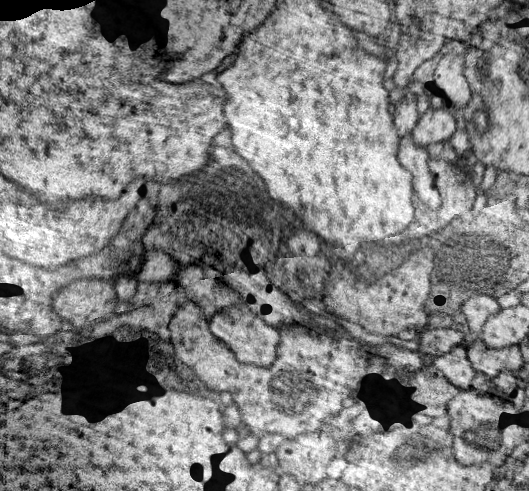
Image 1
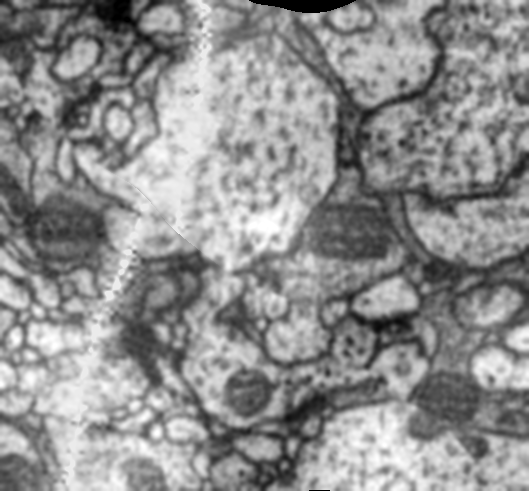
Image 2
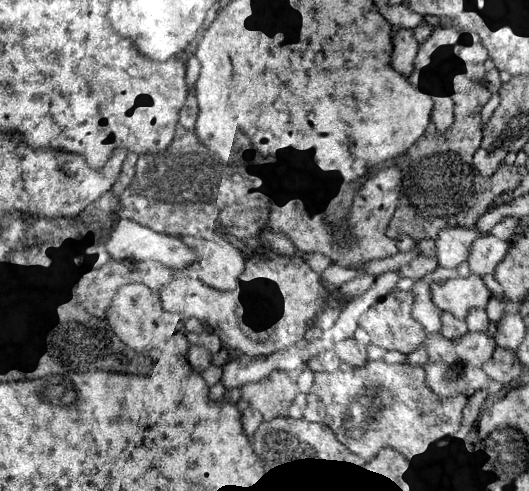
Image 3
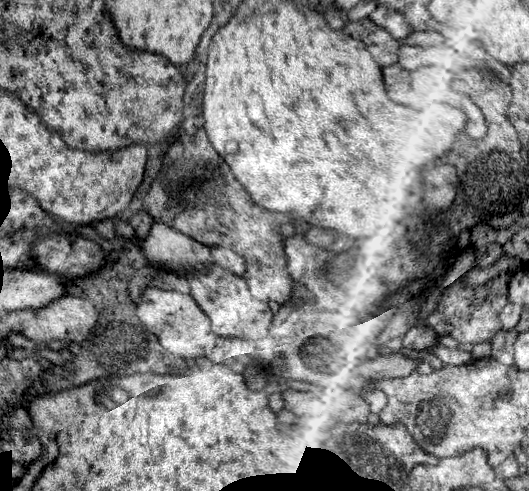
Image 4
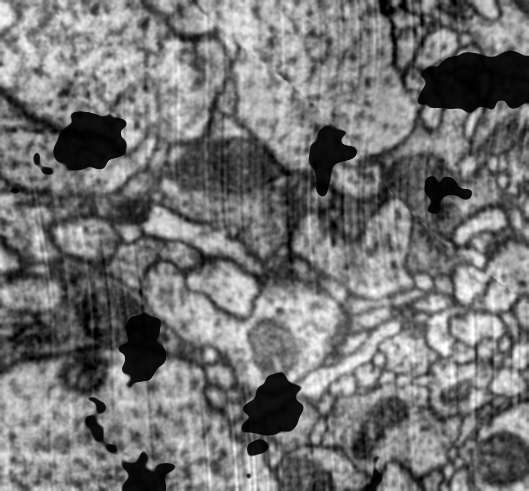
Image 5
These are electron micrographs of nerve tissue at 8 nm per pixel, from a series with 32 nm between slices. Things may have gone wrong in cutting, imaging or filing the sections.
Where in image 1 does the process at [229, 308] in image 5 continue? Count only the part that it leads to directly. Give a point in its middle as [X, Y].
[255, 343]

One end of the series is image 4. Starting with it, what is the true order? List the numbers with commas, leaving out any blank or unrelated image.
4, 2, 3, 5, 1

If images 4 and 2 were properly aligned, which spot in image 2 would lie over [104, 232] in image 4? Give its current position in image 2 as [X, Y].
[455, 279]

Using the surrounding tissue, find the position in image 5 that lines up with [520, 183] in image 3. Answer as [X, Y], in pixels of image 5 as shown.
[500, 194]

